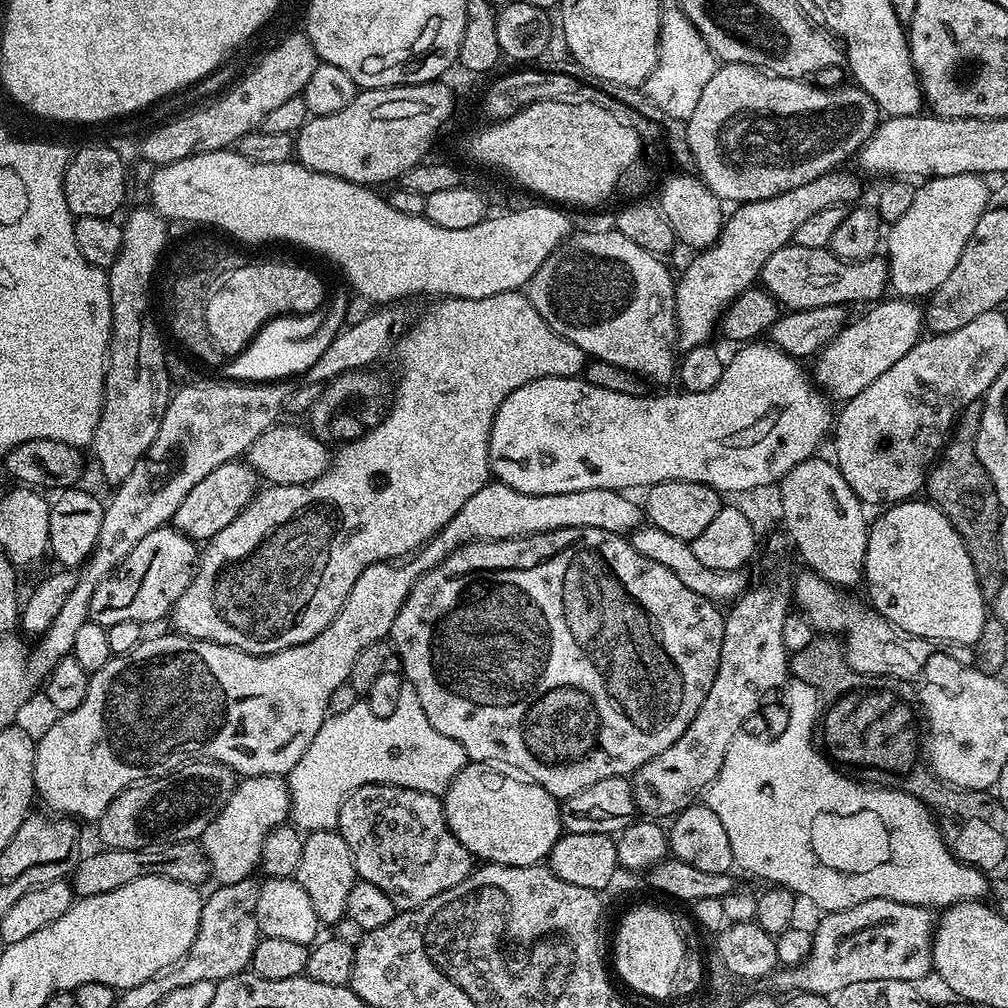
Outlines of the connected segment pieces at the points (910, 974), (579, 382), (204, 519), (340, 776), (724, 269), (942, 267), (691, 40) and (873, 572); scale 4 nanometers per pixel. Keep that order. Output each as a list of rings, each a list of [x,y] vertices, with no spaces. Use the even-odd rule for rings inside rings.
[[[871,900],[844,912],[821,915],[820,925],[812,932],[812,950],[803,964],[779,973],[780,984],[788,994],[839,997],[857,984],[870,982],[906,982],[916,984],[933,971],[932,934],[934,916],[927,908],[912,904],[896,903],[893,900]]]
[[[749,342],[743,346],[737,347],[737,352],[733,354],[732,360],[730,359],[724,365],[724,373],[722,378],[718,378],[718,386],[714,386],[710,390],[702,390],[701,392],[690,392],[687,390],[676,390],[673,396],[651,396],[645,394],[643,396],[631,396],[630,394],[618,394],[614,390],[602,390],[602,386],[590,386],[590,382],[586,382],[582,378],[575,376],[567,376],[566,378],[558,378],[557,376],[547,376],[546,378],[538,378],[534,382],[526,382],[526,386],[518,386],[518,390],[514,390],[514,394],[510,394],[510,398],[506,398],[506,402],[502,402],[502,406],[498,406],[498,414],[494,418],[494,426],[490,430],[490,446],[488,447],[488,462],[490,465],[490,472],[499,483],[510,486],[514,490],[518,490],[522,494],[570,494],[574,490],[594,490],[595,488],[615,488],[617,490],[632,490],[628,488],[641,488],[647,490],[653,484],[658,482],[670,482],[671,480],[685,480],[686,482],[698,482],[699,484],[710,484],[715,492],[721,494],[737,494],[748,490],[754,490],[756,487],[770,487],[772,485],[779,485],[784,476],[794,470],[799,463],[806,462],[807,459],[815,457],[821,450],[820,443],[824,440],[824,432],[831,433],[834,428],[834,408],[826,399],[825,393],[819,387],[812,388],[812,384],[808,381],[808,376],[804,373],[804,368],[799,359],[794,356],[788,356],[781,348],[776,347],[771,342]]]
[[[239,459],[228,460],[216,470],[210,471],[202,482],[198,482],[190,490],[172,516],[171,527],[197,542],[212,540],[214,534],[218,534],[218,530],[226,530],[226,526],[230,526],[230,522],[234,522],[234,518],[238,518],[238,514],[246,510],[248,503],[256,497],[261,484],[260,477],[248,463],[241,462]]]
[[[404,682],[398,708],[388,718],[378,718],[371,713],[367,702],[360,702],[342,709],[337,716],[332,714],[325,719],[318,734],[314,734],[314,742],[306,746],[306,754],[298,758],[294,770],[290,770],[286,777],[288,793],[292,799],[290,820],[297,829],[305,833],[333,830],[338,825],[342,802],[346,802],[349,794],[361,788],[363,784],[393,784],[419,792],[443,794],[467,763],[469,758],[462,746],[458,746],[454,738],[446,738],[446,734],[438,734],[438,730],[430,726],[430,718],[426,718],[426,710],[422,710],[422,702],[418,702],[414,686]]]
[[[844,171],[827,172],[794,190],[733,207],[727,213],[724,229],[717,240],[710,247],[697,251],[676,280],[676,334],[681,349],[702,346],[713,339],[712,331],[717,331],[720,317],[730,302],[757,283],[766,258],[790,243],[806,218],[818,214],[818,210],[852,206],[859,201],[856,199],[860,196],[861,177],[855,171]]]
[[[971,172],[933,176],[917,187],[914,202],[906,214],[902,214],[902,218],[891,224],[886,232],[888,283],[897,297],[927,297],[938,290],[938,286],[946,282],[950,270],[958,266],[958,258],[962,258],[962,250],[966,250],[974,226],[978,226],[978,218],[982,218],[988,208],[990,187],[984,180],[987,179],[983,175]]]
[[[678,6],[665,7],[660,13],[660,49],[654,70],[646,78],[642,89],[650,101],[663,109],[668,120],[680,119],[685,122],[694,114],[698,107],[698,97],[706,87],[706,82],[714,78],[718,61],[716,56],[706,46],[702,34],[686,18],[686,14]]]
[[[924,498],[901,500],[881,512],[868,529],[863,567],[871,607],[912,636],[945,640],[948,646],[975,645],[990,612],[958,530],[950,526],[942,510]]]

